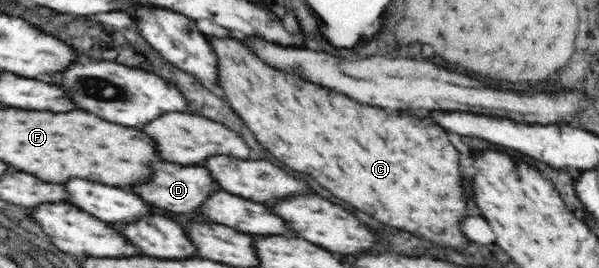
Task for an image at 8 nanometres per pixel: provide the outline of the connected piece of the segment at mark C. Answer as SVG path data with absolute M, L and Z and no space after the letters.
M235 35L227 36L224 38L213 37L208 38L213 51L217 53L219 70L219 82L218 85L225 91L225 97L230 102L230 111L237 112L243 122L253 130L255 138L273 154L277 156L279 160L285 162L285 166L289 166L291 170L297 170L297 172L307 172L311 174L323 188L327 188L333 196L349 202L351 206L355 206L357 210L361 212L367 212L371 214L375 220L387 224L387 226L393 226L393 228L401 228L401 230L407 230L407 232L415 232L419 234L421 238L425 240L431 240L439 246L445 246L445 248L453 248L457 252L463 252L469 244L467 244L467 238L463 236L461 232L461 218L467 216L467 202L465 202L465 184L463 184L463 176L459 172L459 152L453 148L453 144L449 142L447 138L447 132L437 126L433 120L429 118L415 118L415 116L403 116L403 114L387 114L383 108L373 108L373 106L361 106L359 102L355 102L353 98L347 98L343 94L337 94L333 90L325 90L321 86L315 86L299 76L293 76L293 74L281 74L279 70L273 70L271 66L267 66L263 60L259 60L255 54L251 54L251 50L247 50L241 42L235 40Z

